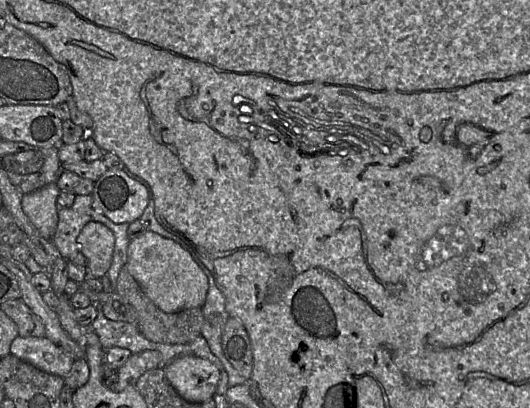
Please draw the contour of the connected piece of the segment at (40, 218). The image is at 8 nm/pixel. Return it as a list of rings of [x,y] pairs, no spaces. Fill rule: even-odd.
[[[52,182],[33,192],[23,194],[22,210],[46,240],[52,240],[58,223],[56,208],[60,189]]]

